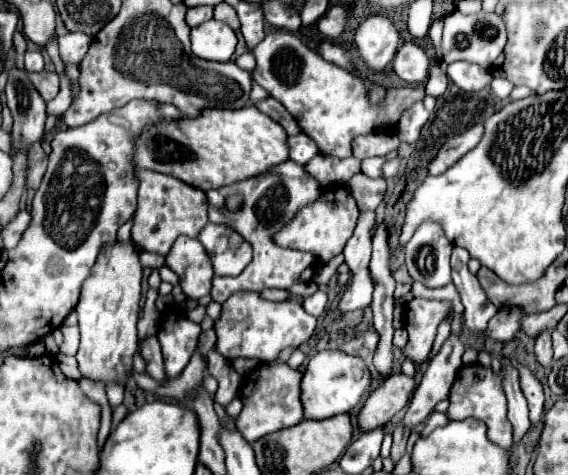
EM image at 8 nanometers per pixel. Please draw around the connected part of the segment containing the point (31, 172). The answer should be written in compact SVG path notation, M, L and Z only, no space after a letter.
M41 142L33 144L33 148L27 150L27 188L37 190L41 184L41 178L47 168L47 156L41 150Z

